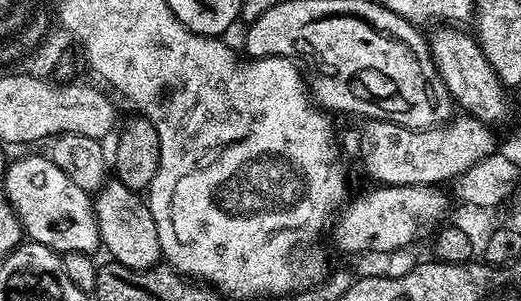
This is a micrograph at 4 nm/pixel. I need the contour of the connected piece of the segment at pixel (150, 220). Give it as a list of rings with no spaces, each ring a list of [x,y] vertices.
[[[117,180],[105,181],[95,191],[94,209],[103,249],[108,249],[119,265],[131,270],[145,270],[161,261],[158,228],[154,228],[154,216],[147,201],[139,193]]]

